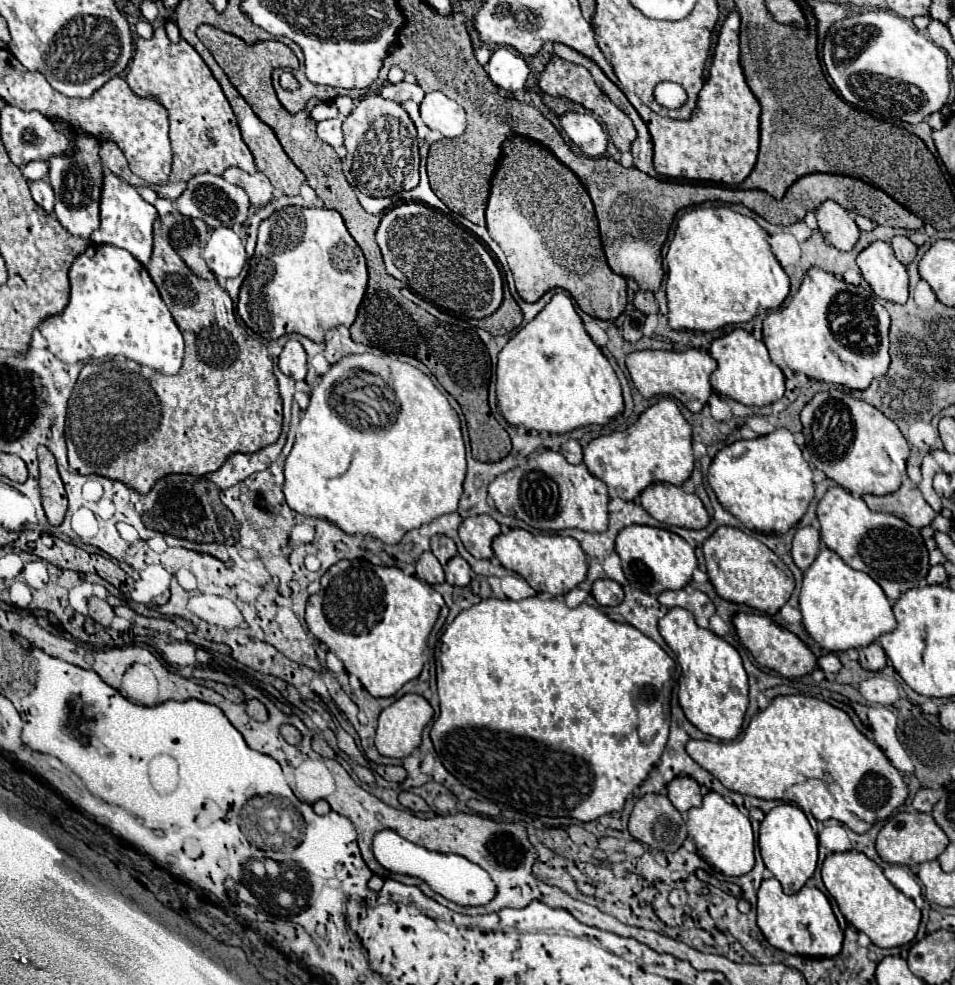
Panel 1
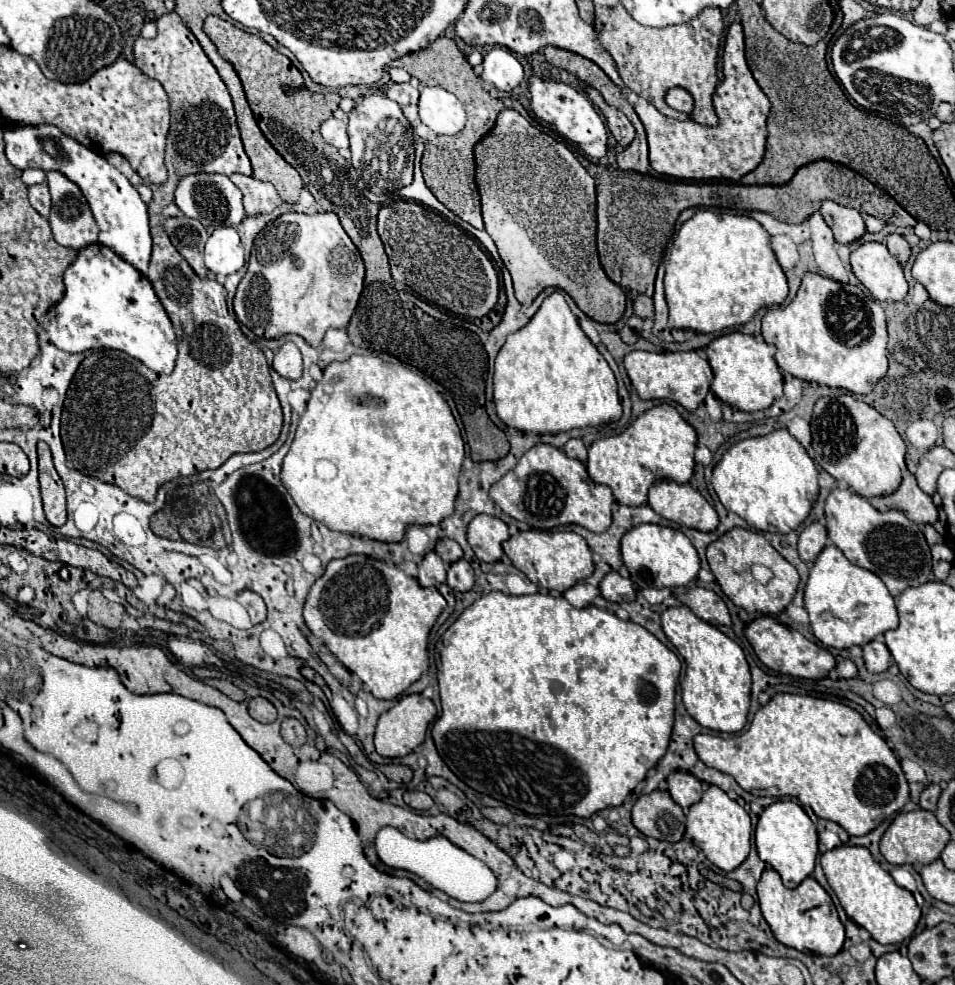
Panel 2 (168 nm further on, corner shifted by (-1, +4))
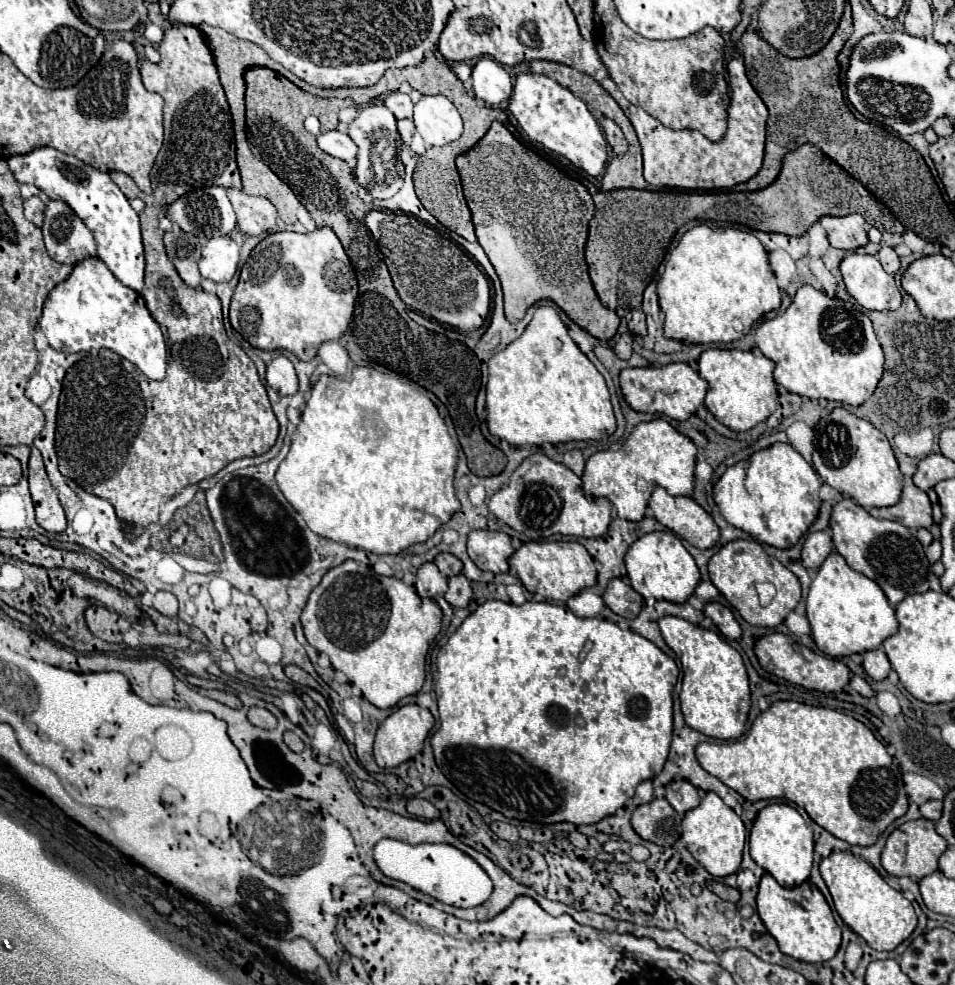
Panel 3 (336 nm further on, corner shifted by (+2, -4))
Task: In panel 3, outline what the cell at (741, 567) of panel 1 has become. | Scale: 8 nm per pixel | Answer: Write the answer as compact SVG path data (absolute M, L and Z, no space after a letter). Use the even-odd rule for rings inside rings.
M738 539L722 546L722 550L710 558L708 570L710 570L712 584L722 592L722 596L728 600L728 604L734 606L740 612L740 616L752 626L776 628L796 608L796 604L800 600L798 578L788 568L784 568L776 558L768 556L766 550L753 539ZM758 582L770 582L776 586L776 596L766 608L762 608L758 602L758 594L754 588Z

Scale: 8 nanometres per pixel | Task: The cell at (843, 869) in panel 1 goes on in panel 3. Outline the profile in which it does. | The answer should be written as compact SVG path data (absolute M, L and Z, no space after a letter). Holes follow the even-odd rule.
M832 852L820 862L820 874L834 898L836 912L858 936L862 936L874 950L894 950L916 928L916 914L902 892L890 888L886 880L852 852Z

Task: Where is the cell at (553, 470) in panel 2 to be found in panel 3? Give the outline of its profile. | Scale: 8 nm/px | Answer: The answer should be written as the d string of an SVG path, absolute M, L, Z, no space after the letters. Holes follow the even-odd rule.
M544 454L528 456L514 470L508 486L500 488L488 500L488 510L516 532L526 534L530 540L548 538L552 534L600 538L606 534L612 520L612 504L606 498L586 498L582 492L582 480L570 468Z

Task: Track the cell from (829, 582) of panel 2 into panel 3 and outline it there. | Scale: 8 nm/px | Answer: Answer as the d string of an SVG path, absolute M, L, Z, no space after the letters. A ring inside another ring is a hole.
M832 552L816 572L806 598L806 616L816 646L832 658L864 654L898 632L894 608L882 588L864 574L854 572L838 552Z

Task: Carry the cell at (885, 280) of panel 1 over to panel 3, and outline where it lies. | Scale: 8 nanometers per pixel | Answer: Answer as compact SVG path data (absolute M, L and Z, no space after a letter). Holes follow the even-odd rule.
M848 254L842 262L840 262L840 274L844 280L844 286L848 290L848 294L866 310L896 310L902 302L902 296L898 292L898 286L894 276L886 274L880 266L880 262L874 256L864 256L864 254Z

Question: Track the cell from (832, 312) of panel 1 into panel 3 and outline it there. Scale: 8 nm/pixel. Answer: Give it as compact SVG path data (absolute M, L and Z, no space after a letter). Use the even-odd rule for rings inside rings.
M802 286L784 314L758 326L756 346L776 364L776 384L812 400L826 398L860 406L882 378L884 352L864 310L852 302L828 298L812 286Z

